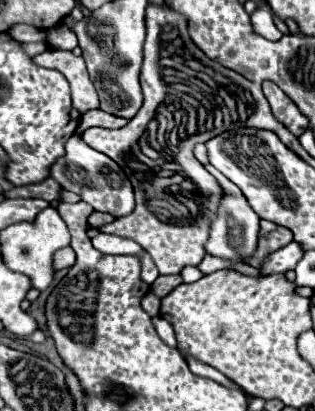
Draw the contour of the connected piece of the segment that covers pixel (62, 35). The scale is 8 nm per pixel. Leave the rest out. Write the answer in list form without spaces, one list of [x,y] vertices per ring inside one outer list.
[[[58,24],[52,30],[48,30],[46,42],[50,48],[60,48],[60,50],[74,50],[78,46],[74,32],[70,32],[64,24]]]

